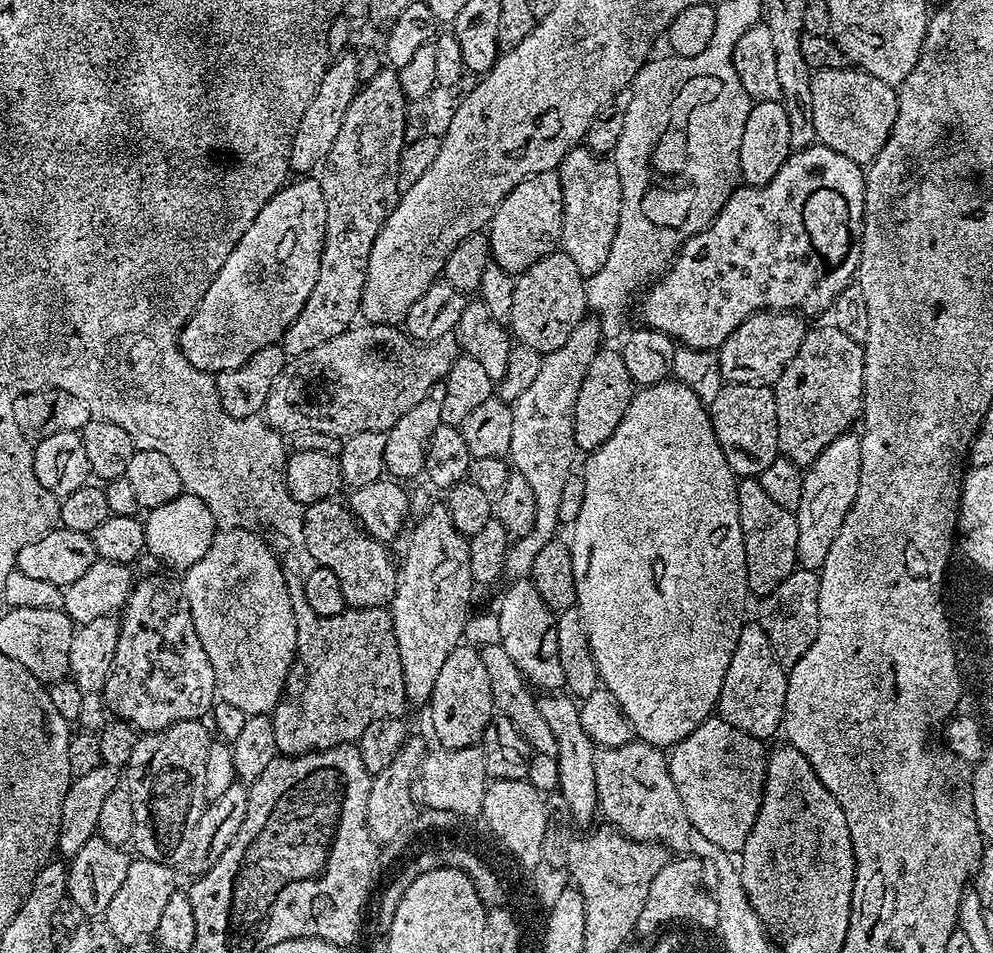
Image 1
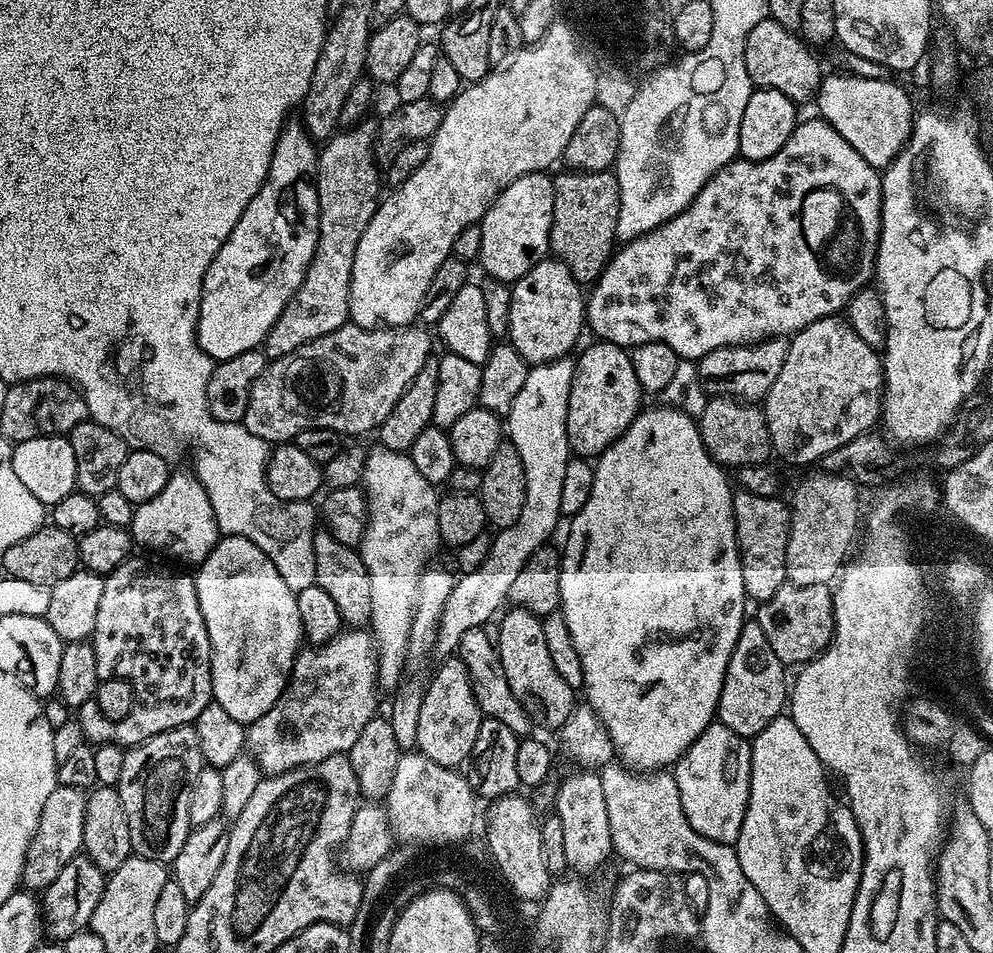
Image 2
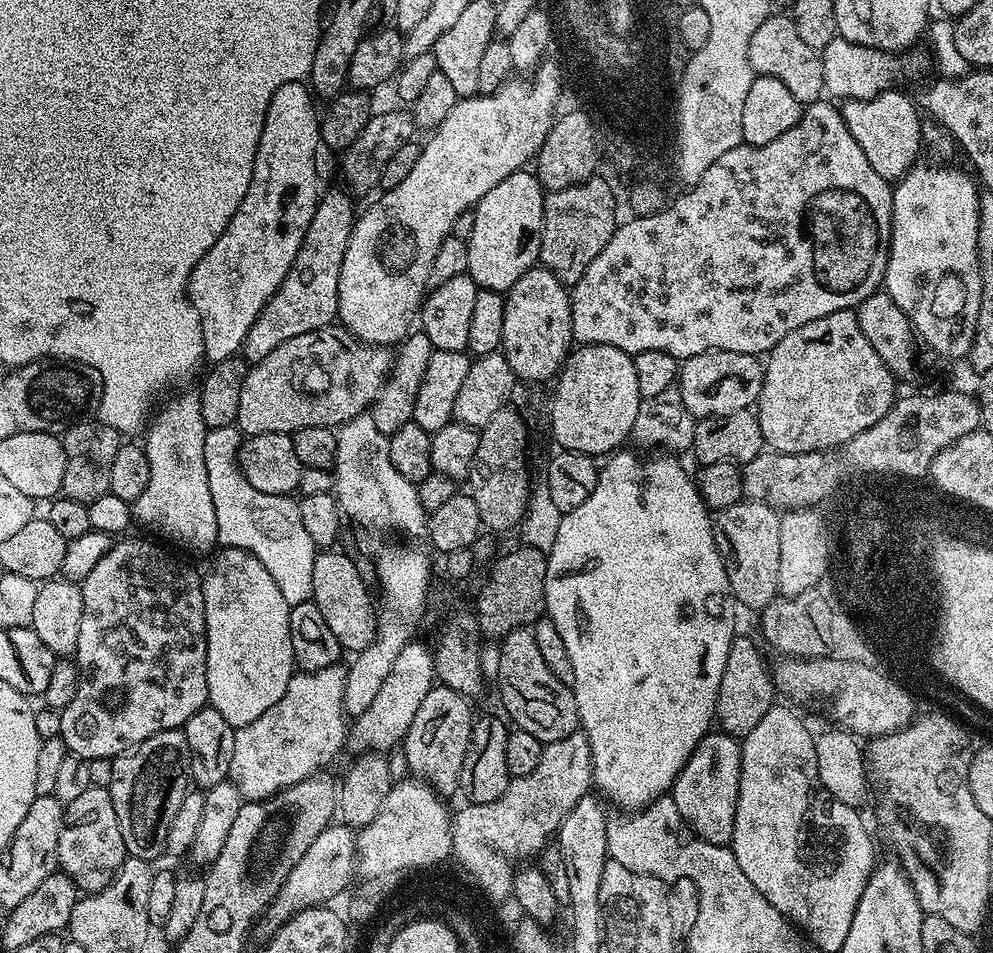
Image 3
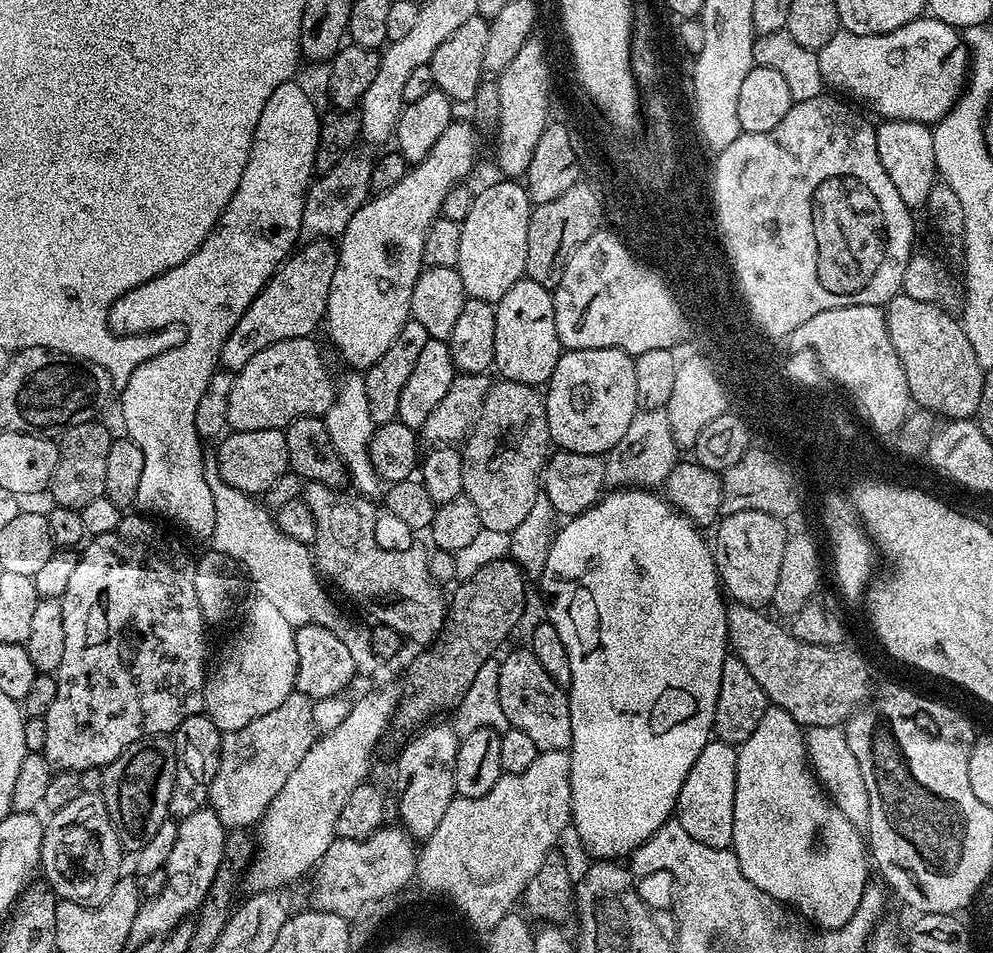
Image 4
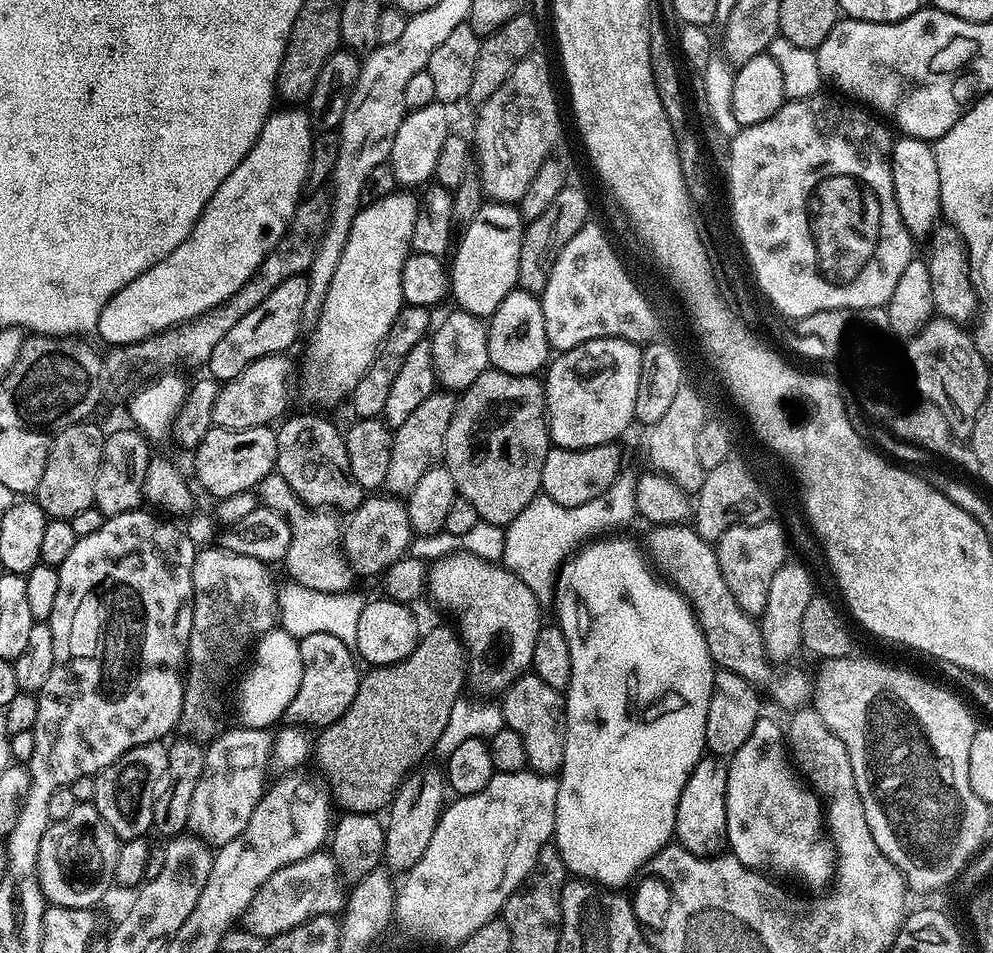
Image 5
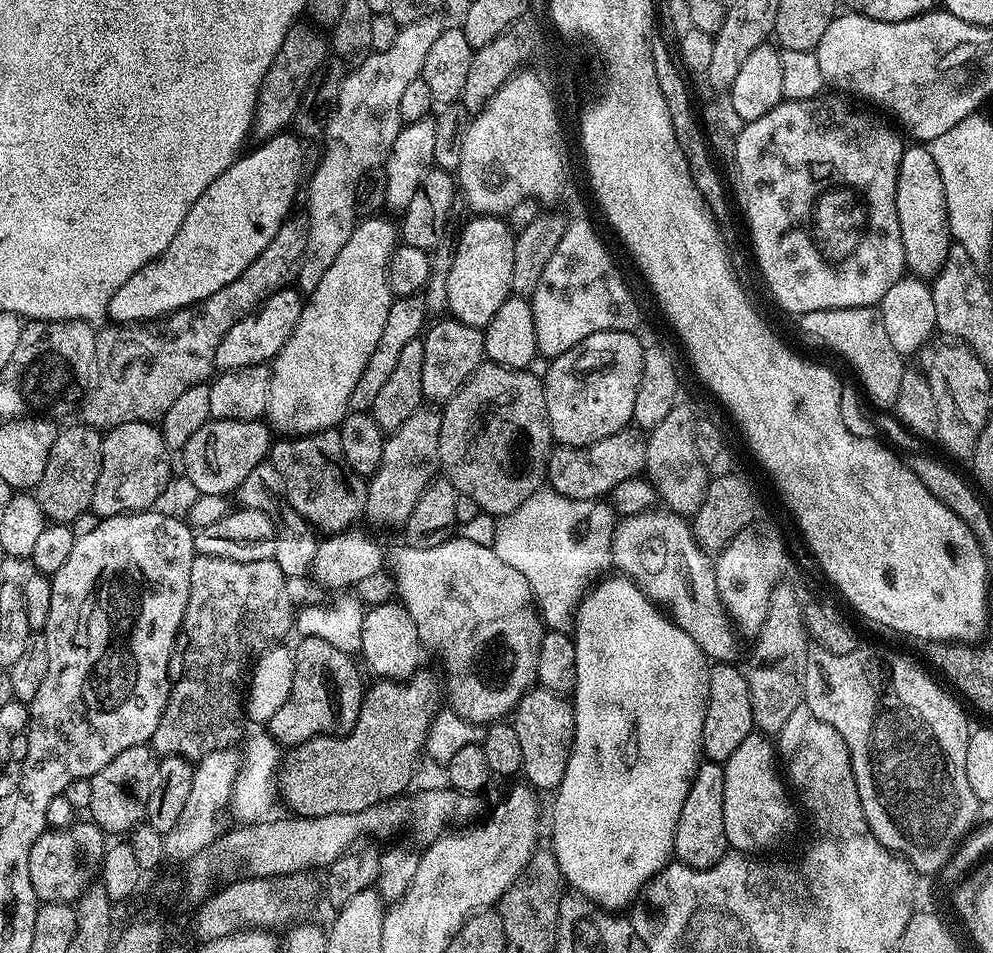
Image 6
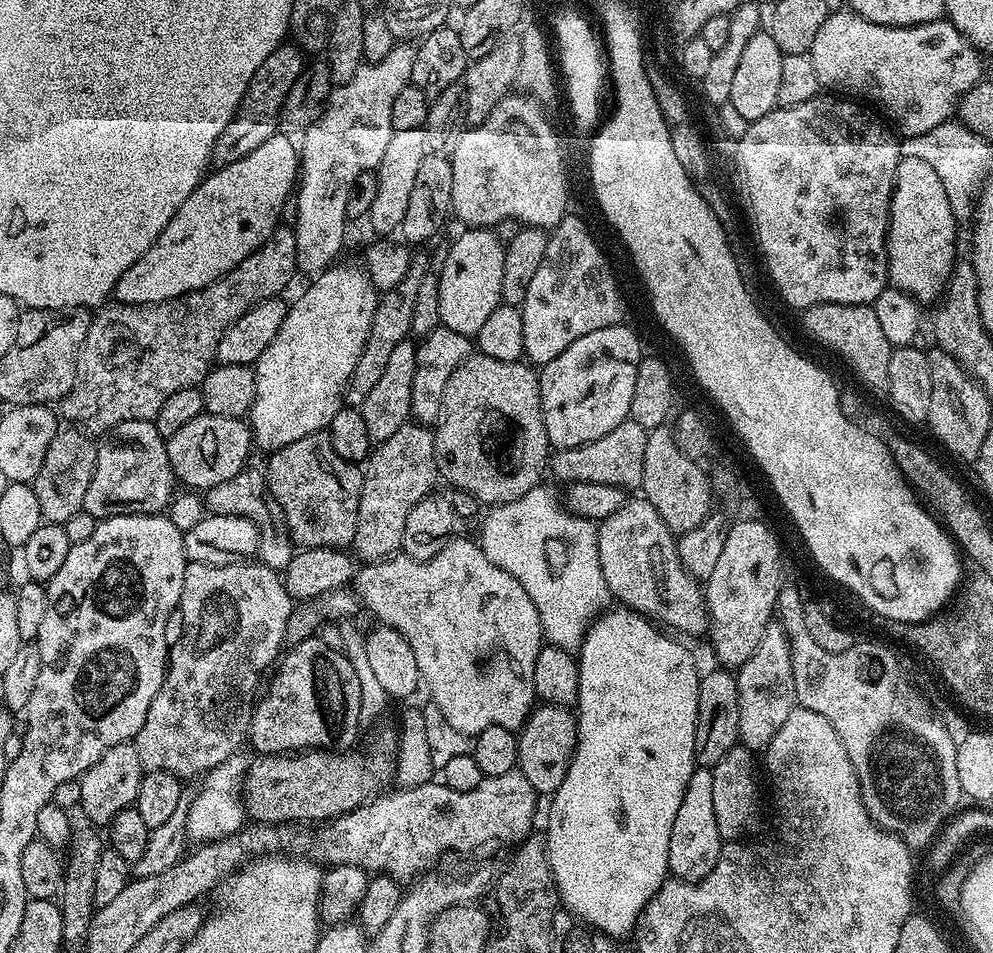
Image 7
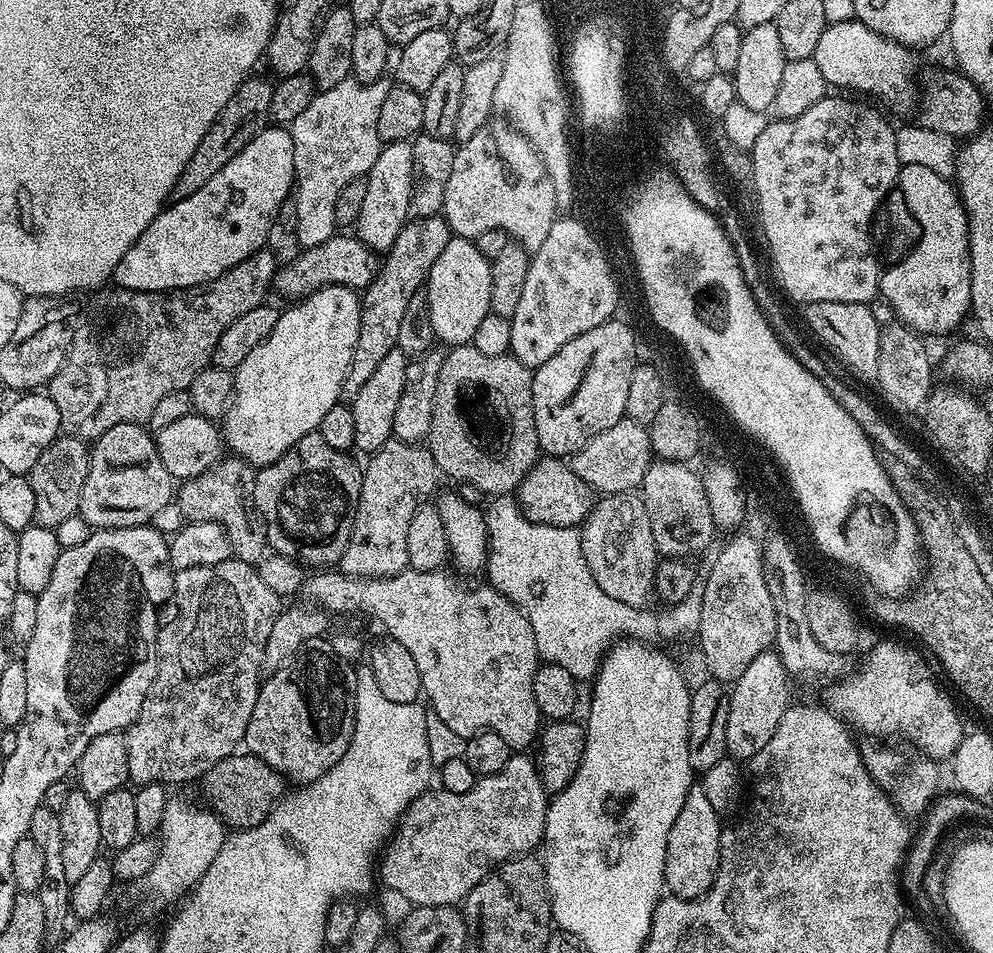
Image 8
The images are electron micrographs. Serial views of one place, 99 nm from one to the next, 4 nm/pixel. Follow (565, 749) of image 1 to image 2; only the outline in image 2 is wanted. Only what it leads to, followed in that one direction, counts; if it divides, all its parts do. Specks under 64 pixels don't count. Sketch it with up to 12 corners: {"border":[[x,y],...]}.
{"border":[[576,770],[560,784],[573,873],[596,872],[614,849],[602,778]]}

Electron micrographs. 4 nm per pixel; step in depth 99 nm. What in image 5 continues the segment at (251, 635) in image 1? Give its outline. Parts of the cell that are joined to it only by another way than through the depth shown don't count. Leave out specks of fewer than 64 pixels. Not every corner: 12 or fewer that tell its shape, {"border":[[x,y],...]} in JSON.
{"border":[[277,626],[255,641],[236,692],[237,721],[285,719],[304,669],[297,637]]}

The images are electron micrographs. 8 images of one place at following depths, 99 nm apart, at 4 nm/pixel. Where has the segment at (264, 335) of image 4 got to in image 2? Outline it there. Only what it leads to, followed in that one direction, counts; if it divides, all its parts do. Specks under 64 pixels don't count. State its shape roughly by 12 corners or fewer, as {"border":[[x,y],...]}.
{"border":[[375,123],[319,149],[318,246],[262,345],[349,323],[355,251],[382,199]]}

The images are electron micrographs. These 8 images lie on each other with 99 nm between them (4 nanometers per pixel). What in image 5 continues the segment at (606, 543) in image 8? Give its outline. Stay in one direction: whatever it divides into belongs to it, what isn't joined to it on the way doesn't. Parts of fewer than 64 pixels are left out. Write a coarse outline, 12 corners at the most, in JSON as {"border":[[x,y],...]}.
{"border":[[685,523],[656,526],[652,550],[698,615],[717,669],[780,708],[814,696],[785,676],[757,617],[730,594],[715,547]]}

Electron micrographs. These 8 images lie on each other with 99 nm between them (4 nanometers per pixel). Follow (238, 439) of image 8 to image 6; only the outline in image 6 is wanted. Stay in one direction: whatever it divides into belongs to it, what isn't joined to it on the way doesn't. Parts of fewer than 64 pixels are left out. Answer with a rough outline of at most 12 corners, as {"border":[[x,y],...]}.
{"border":[[357,223],[271,361],[280,434],[335,429],[394,299],[398,228]]}

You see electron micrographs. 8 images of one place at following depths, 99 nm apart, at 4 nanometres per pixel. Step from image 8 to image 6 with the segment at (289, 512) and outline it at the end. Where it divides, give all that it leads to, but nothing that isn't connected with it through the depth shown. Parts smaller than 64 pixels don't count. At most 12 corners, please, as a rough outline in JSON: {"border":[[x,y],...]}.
{"border":[[339,431],[280,438],[283,499],[313,528],[365,515],[368,485]]}

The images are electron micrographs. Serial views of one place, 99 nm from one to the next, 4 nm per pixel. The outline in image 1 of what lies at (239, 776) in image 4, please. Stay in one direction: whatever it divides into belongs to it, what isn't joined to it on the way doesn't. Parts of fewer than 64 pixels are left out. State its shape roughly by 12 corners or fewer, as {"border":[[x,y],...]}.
{"border":[[289,575],[296,659],[277,753],[359,741],[410,703],[387,607],[319,616]]}

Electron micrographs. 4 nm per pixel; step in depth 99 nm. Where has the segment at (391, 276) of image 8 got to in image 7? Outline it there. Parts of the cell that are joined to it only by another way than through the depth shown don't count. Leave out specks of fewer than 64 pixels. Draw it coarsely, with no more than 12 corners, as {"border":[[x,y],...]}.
{"border":[[419,280],[377,299],[372,332],[344,389],[359,408],[394,346],[409,339]]}

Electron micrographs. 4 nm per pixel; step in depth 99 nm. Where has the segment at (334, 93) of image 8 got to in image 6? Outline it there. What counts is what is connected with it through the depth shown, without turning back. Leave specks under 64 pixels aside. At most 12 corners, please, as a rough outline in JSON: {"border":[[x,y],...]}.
{"border":[[443,15],[345,75],[308,184],[298,288],[310,294],[356,229],[356,187],[383,165]]}

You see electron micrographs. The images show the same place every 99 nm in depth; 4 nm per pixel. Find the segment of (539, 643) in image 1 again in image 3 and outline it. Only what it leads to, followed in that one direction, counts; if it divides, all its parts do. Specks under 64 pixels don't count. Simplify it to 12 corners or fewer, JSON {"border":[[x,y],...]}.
{"border":[[531,627],[499,641],[503,715],[544,745],[580,728]]}

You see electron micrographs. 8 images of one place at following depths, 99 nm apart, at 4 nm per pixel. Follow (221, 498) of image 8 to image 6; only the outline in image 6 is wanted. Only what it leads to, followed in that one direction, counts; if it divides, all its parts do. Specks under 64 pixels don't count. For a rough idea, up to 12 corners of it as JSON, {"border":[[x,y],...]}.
{"border":[[270,462],[254,466],[238,489],[245,508],[278,515],[276,555],[284,575],[316,562],[318,532],[287,502]]}

